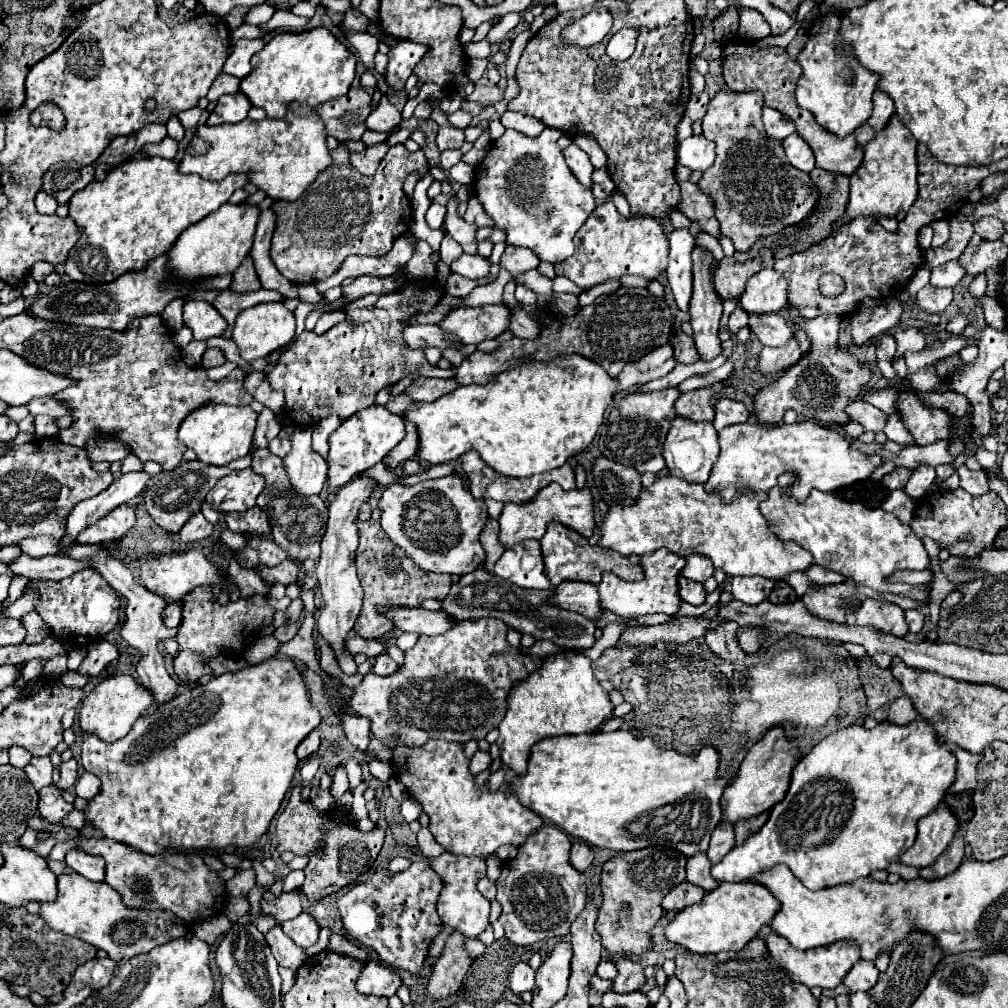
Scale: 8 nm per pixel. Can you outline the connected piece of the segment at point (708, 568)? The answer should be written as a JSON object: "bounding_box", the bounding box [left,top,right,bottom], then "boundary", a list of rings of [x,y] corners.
{"bounding_box":[682,555,714,583],"boundary":[[[700,555],[686,557],[686,567],[682,569],[682,575],[692,581],[704,583],[706,579],[710,579],[714,575],[712,561],[708,561],[708,557],[700,557]]]}

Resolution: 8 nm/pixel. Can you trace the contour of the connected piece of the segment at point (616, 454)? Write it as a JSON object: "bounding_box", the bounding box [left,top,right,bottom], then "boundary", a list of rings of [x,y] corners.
{"bounding_box":[598,387,680,473],"boundary":[[[668,387],[662,391],[650,391],[650,393],[630,393],[616,403],[606,419],[604,425],[598,431],[598,449],[606,459],[612,459],[616,463],[628,465],[638,469],[640,473],[658,473],[664,469],[664,457],[662,447],[666,441],[666,433],[670,429],[670,419],[676,417],[674,403],[680,397],[678,387]]]}

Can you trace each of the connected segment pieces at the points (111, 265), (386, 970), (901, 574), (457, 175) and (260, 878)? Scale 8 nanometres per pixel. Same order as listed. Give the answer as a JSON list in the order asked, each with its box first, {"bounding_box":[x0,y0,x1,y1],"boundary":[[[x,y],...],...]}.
[{"bounding_box":[66,157,248,283],"boundary":[[[146,157],[146,159],[132,159],[108,173],[104,181],[92,181],[72,197],[72,203],[78,203],[76,223],[84,227],[84,235],[76,243],[76,249],[72,249],[68,261],[66,261],[66,275],[72,281],[78,283],[110,283],[116,277],[130,273],[130,271],[142,271],[148,267],[148,263],[170,251],[180,233],[216,211],[220,205],[224,205],[230,195],[236,189],[242,189],[248,183],[248,173],[228,175],[222,181],[208,181],[200,175],[184,175],[178,171],[178,163],[172,159],[162,157]]]},{"bounding_box":[356,961,402,997],"boundary":[[[370,961],[362,969],[362,975],[360,975],[358,983],[356,983],[360,993],[380,995],[380,997],[392,997],[398,991],[400,985],[402,985],[400,975],[394,969],[382,965],[378,961]]]},{"bounding_box":[888,569,934,587],"boundary":[[[930,569],[924,571],[896,571],[888,577],[888,581],[892,583],[908,583],[908,585],[918,585],[918,587],[930,587],[930,583],[934,581],[934,573]]]},{"bounding_box":[450,161,476,185],"boundary":[[[460,161],[450,169],[450,177],[462,185],[469,185],[474,181],[476,176],[474,168],[472,165]]]},{"bounding_box":[253,861,274,886],"boundary":[[[254,861],[253,862],[253,869],[256,875],[256,885],[266,886],[270,884],[270,881],[274,881],[274,875],[269,873],[265,867],[263,866],[262,862]]]}]

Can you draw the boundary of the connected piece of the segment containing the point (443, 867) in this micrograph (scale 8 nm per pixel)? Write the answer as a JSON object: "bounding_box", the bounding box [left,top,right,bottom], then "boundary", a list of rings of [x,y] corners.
{"bounding_box":[428,853,490,939],"boundary":[[[444,853],[442,857],[428,859],[428,863],[432,865],[432,869],[444,881],[444,889],[442,889],[442,893],[438,897],[438,915],[442,919],[442,923],[452,927],[452,929],[460,929],[464,933],[464,937],[468,937],[468,939],[470,937],[478,937],[486,929],[488,913],[490,913],[490,901],[484,899],[478,893],[478,889],[476,889],[478,879],[486,877],[486,863],[484,863],[484,859]]]}

